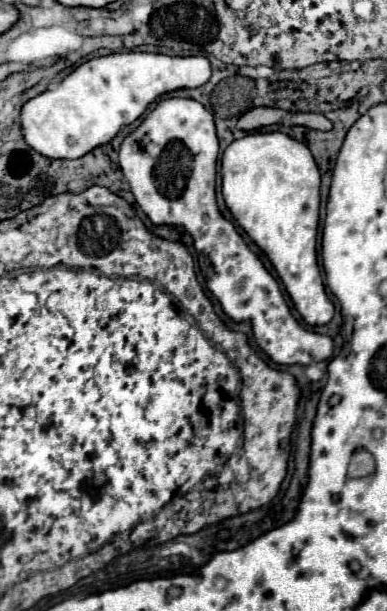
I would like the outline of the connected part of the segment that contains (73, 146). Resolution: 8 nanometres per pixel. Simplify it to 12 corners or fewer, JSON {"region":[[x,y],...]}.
{"region":[[202,55],[94,57],[22,105],[48,159],[112,141],[156,97],[210,79]]}

